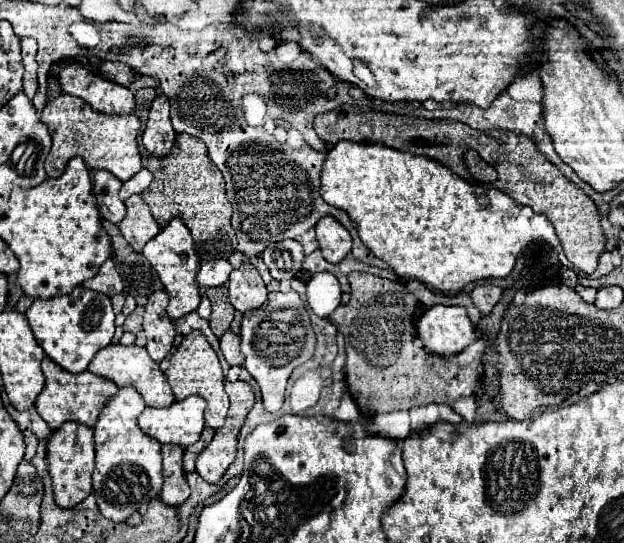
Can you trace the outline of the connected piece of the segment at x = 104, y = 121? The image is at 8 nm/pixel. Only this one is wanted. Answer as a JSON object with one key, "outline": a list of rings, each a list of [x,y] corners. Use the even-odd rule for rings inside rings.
{"outline":[[[61,93],[45,105],[45,109],[41,111],[41,121],[45,121],[45,125],[49,127],[53,139],[51,151],[45,161],[45,171],[49,177],[59,177],[65,171],[67,161],[75,155],[81,155],[91,169],[105,169],[119,181],[131,179],[141,169],[141,153],[137,147],[137,133],[141,123],[135,113],[105,115],[91,109],[83,99]]]}

